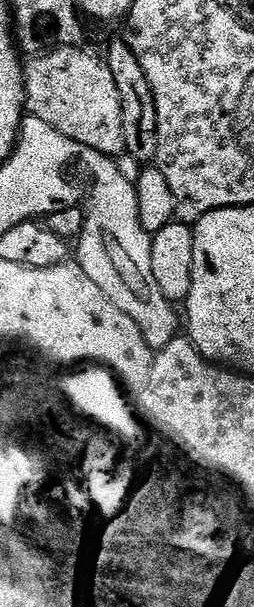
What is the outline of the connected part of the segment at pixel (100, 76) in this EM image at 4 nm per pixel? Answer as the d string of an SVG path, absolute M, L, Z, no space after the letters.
M57 47L33 56L24 70L25 110L71 140L118 157L125 152L122 101L107 62L82 47Z

